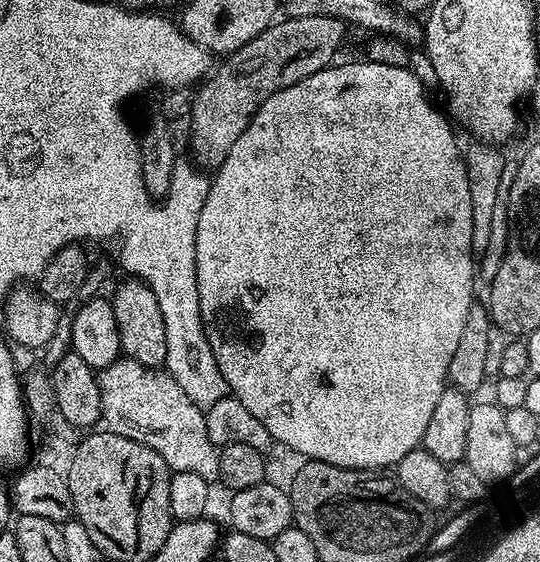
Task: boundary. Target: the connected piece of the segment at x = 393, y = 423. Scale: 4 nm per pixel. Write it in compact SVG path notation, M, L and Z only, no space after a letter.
M366 58L360 59L360 64L332 63L317 74L309 74L301 82L289 85L288 88L277 90L253 114L249 126L233 142L225 162L221 162L211 180L209 198L205 198L205 206L201 206L201 218L197 218L197 246L195 247L195 269L197 270L197 298L201 302L201 322L205 326L205 338L213 350L213 358L221 370L227 383L230 395L253 414L253 418L261 421L261 426L269 430L272 441L276 445L284 444L295 452L300 452L307 460L320 460L329 462L333 466L342 468L366 468L368 470L387 470L399 464L409 450L420 447L425 434L425 425L437 406L437 398L441 398L441 390L448 387L447 371L449 358L453 358L453 350L457 350L457 342L461 338L461 329L465 327L465 314L469 314L469 306L476 299L475 284L477 285L477 260L471 253L473 242L473 209L470 202L469 178L466 177L464 153L461 146L455 141L455 132L451 129L452 121L446 115L442 116L433 105L427 101L423 93L423 84L412 73L412 69L398 68L397 66L383 65L378 61Z

